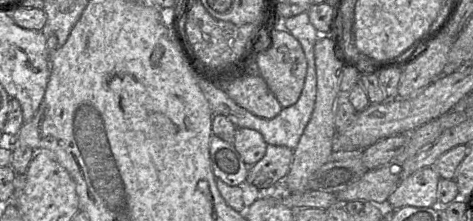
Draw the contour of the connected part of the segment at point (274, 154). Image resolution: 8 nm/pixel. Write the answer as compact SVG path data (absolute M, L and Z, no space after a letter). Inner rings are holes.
M267 144L266 153L261 160L249 166L246 182L258 189L276 188L288 191L283 180L290 171L293 150L281 145Z

